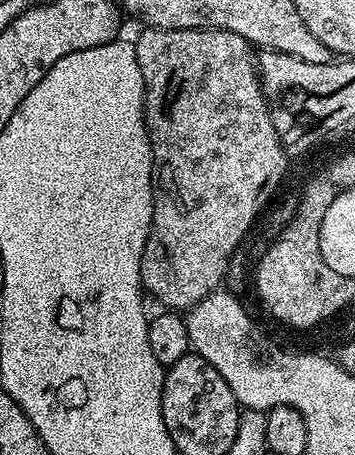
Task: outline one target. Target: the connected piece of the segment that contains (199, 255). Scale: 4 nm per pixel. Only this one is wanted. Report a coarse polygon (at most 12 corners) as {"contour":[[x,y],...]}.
{"contour":[[142,30],[141,285],[186,311],[279,180],[257,57]]}

